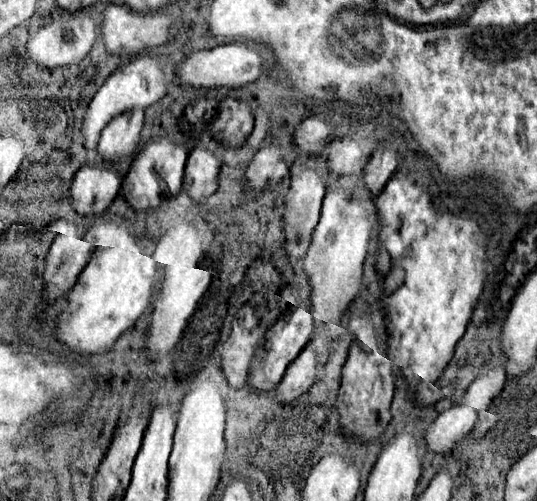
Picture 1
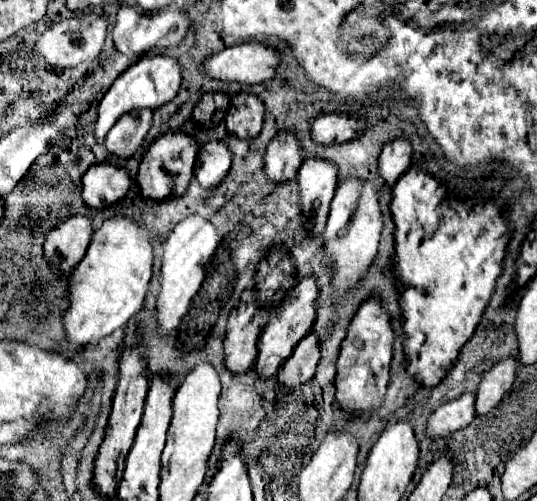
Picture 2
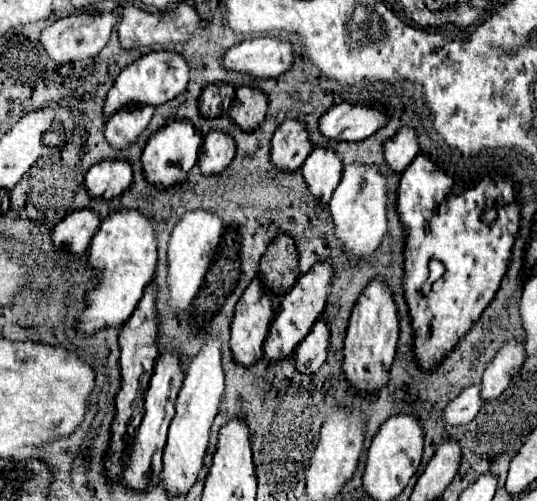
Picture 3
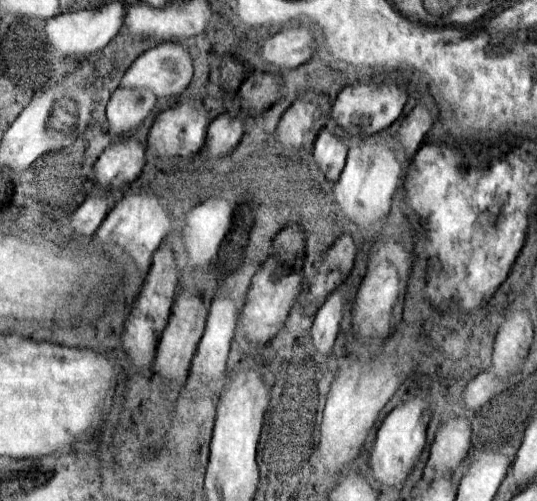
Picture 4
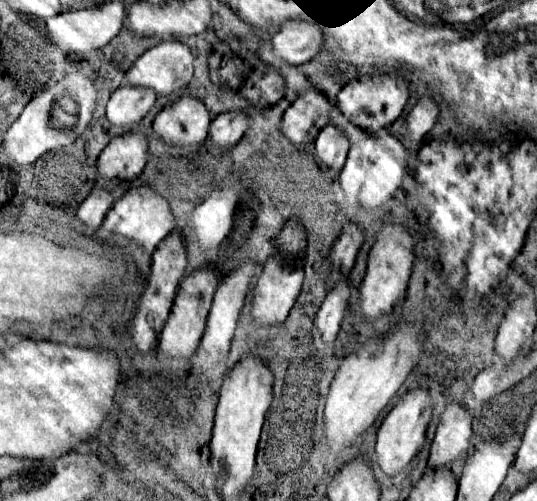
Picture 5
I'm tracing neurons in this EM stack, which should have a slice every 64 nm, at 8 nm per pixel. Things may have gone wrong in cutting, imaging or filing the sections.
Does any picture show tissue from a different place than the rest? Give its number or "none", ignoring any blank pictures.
none

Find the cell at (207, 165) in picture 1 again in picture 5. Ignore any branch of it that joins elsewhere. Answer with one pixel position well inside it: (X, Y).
(228, 129)

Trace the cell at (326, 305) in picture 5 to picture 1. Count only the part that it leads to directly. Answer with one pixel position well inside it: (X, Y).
(300, 375)

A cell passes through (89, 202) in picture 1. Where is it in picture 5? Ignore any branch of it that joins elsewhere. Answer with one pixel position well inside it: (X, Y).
(124, 157)

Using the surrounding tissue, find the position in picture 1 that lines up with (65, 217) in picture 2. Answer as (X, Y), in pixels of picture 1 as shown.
(57, 214)

